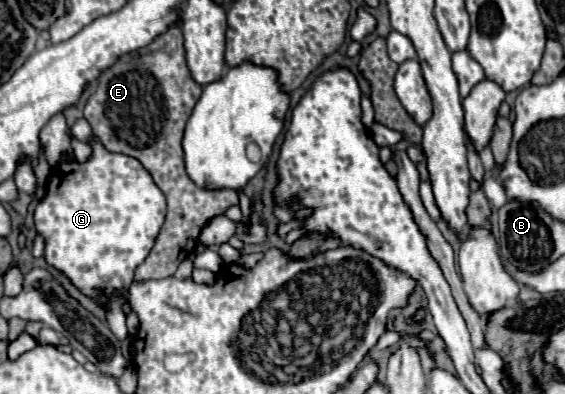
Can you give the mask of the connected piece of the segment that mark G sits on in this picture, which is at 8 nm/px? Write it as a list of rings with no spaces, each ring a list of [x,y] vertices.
[[[84,118],[68,128],[68,136],[88,142],[92,154],[86,162],[72,160],[54,168],[46,194],[34,210],[36,230],[46,240],[44,258],[50,266],[60,270],[82,294],[94,300],[106,296],[100,306],[106,310],[108,326],[116,338],[124,340],[128,330],[122,306],[128,286],[134,282],[136,266],[144,262],[162,228],[166,198],[136,158],[108,152]]]

